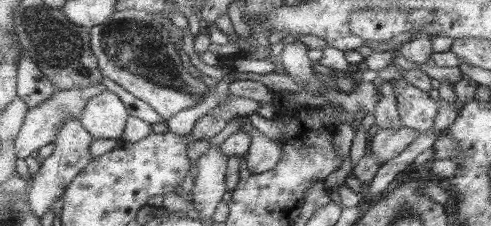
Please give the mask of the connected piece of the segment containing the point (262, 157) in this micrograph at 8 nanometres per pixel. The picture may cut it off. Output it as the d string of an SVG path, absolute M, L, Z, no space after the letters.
M242 123L240 129L246 131L252 137L246 155L242 155L246 159L248 173L252 173L252 177L260 177L260 173L272 171L282 159L282 147L276 141L268 139L266 135L262 135L250 123Z

